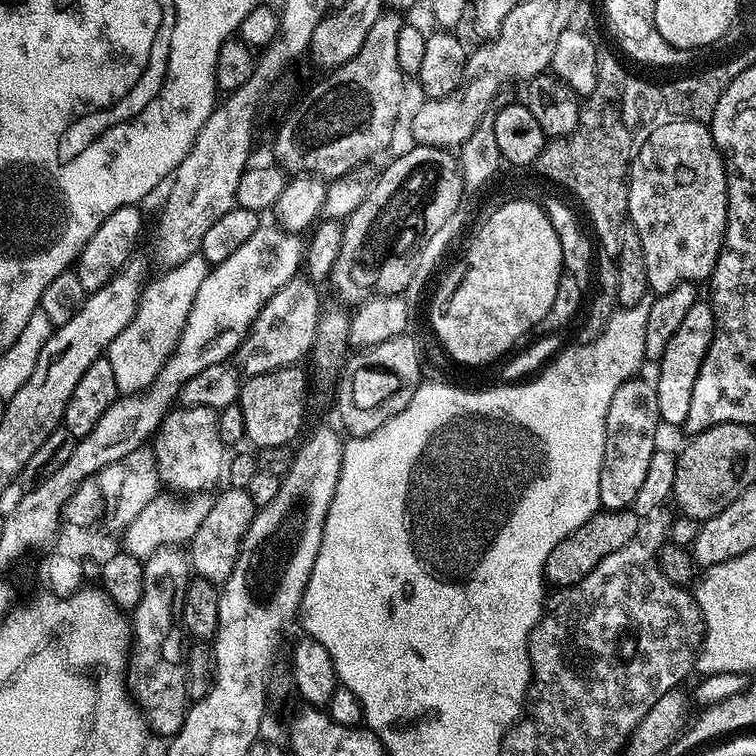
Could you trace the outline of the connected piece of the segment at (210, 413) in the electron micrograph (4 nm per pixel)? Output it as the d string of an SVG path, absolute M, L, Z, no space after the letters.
M208 407L171 409L157 428L152 449L159 481L178 492L198 492L214 485L224 470L226 445L217 432L217 411Z

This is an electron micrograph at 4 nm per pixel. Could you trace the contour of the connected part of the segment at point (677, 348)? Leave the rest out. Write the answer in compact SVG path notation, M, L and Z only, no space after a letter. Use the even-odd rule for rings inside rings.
M698 298L694 306L686 313L682 326L670 338L662 358L658 361L660 373L654 379L654 387L658 394L658 410L661 421L665 425L676 424L683 426L686 422L686 413L690 410L690 398L694 398L694 382L698 378L698 370L708 353L712 335L716 332L716 319L712 313L711 303L707 299Z

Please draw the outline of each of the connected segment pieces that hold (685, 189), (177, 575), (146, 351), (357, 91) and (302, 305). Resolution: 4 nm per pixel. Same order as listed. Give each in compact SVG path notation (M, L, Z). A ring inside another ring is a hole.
M672 118L657 123L643 137L628 178L628 220L638 230L638 238L642 238L646 278L653 293L669 292L679 284L707 281L711 277L728 225L728 176L724 173L724 157L716 149L707 123Z
M175 547L160 548L144 561L144 585L142 598L130 616L134 633L128 666L126 689L133 704L139 709L144 723L153 733L171 738L180 733L190 701L186 696L185 649L181 646L182 625L178 610L184 601L186 586L190 579L190 564L182 551Z
M200 253L190 255L184 262L169 267L166 273L153 277L140 293L139 306L134 318L112 341L107 350L113 367L114 380L119 395L139 395L152 384L161 366L176 348L184 329L186 318L193 308L198 289L207 278L210 265Z
M385 10L370 26L362 50L342 66L331 69L325 80L320 80L300 101L296 109L285 118L276 132L276 156L279 167L292 174L315 174L321 178L335 178L355 173L359 164L364 164L379 148L392 140L396 128L396 115L404 100L404 71L398 66L398 30L406 23L399 11Z
M307 278L292 280L258 314L248 331L248 337L236 349L234 364L245 377L291 368L311 353L318 330L322 296L316 293L317 285Z

